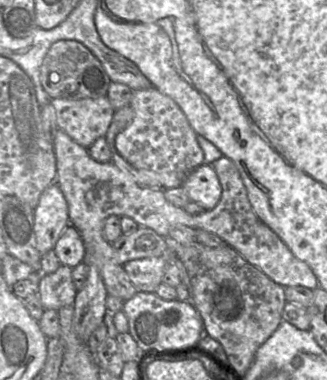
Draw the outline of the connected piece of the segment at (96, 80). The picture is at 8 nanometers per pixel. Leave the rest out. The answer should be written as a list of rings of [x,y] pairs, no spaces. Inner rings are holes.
[[[59,40],[48,50],[41,65],[41,83],[51,99],[95,99],[108,94],[112,81],[100,60],[84,44],[75,40]]]

